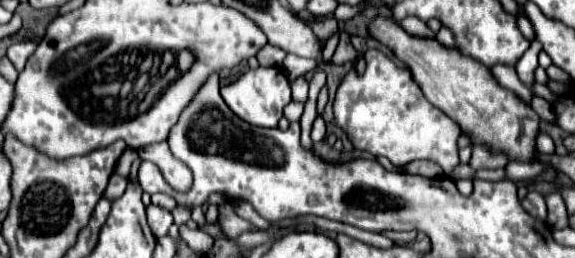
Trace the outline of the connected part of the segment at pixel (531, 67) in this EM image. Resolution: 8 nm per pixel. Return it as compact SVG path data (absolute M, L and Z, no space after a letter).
M533 39L531 41L531 47L525 51L525 55L521 57L521 61L517 63L517 75L519 75L519 79L527 85L527 87L531 87L531 83L533 83L533 71L537 69L537 55L539 55L539 51L541 51L541 43L537 43L537 39Z

